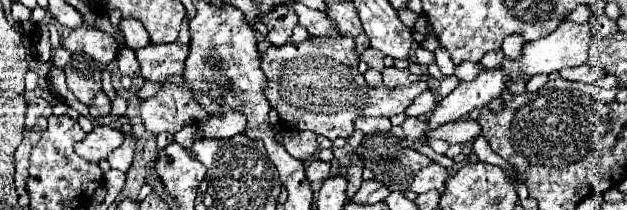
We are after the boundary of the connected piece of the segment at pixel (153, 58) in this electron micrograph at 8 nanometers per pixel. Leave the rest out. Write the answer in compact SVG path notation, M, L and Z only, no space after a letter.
M184 17L179 38L169 45L147 45L137 51L137 59L141 65L143 79L163 83L169 75L183 75L185 59L189 55L191 35L189 34L188 19Z

